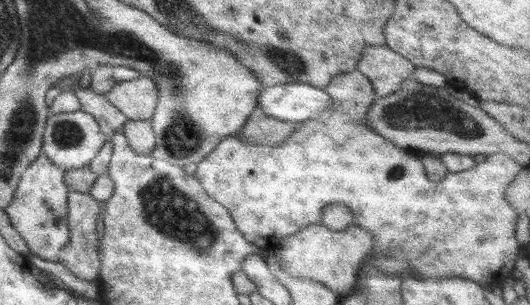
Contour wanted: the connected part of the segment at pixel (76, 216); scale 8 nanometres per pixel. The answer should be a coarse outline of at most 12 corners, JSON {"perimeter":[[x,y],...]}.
{"perimeter":[[69,190],[69,244],[59,261],[76,277],[99,278],[96,223],[89,193]]}

